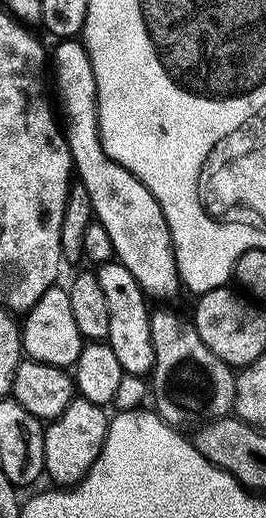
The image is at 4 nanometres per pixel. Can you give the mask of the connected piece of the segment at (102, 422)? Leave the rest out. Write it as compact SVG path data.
M77 401L70 405L70 409L58 419L47 424L46 437L46 465L47 478L53 479L55 486L60 489L79 487L80 482L94 469L94 465L102 457L104 446L108 440L107 415L96 401Z

